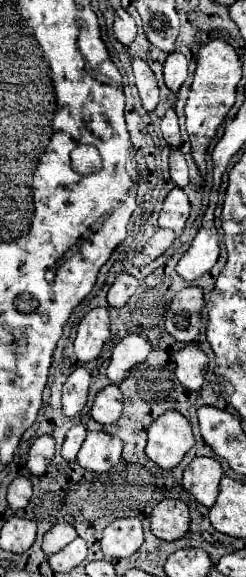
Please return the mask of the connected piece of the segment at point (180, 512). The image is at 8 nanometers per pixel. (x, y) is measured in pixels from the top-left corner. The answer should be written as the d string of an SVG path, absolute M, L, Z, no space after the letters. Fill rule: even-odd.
M164 499L150 515L152 533L162 541L176 541L184 537L190 525L188 505L180 499Z

